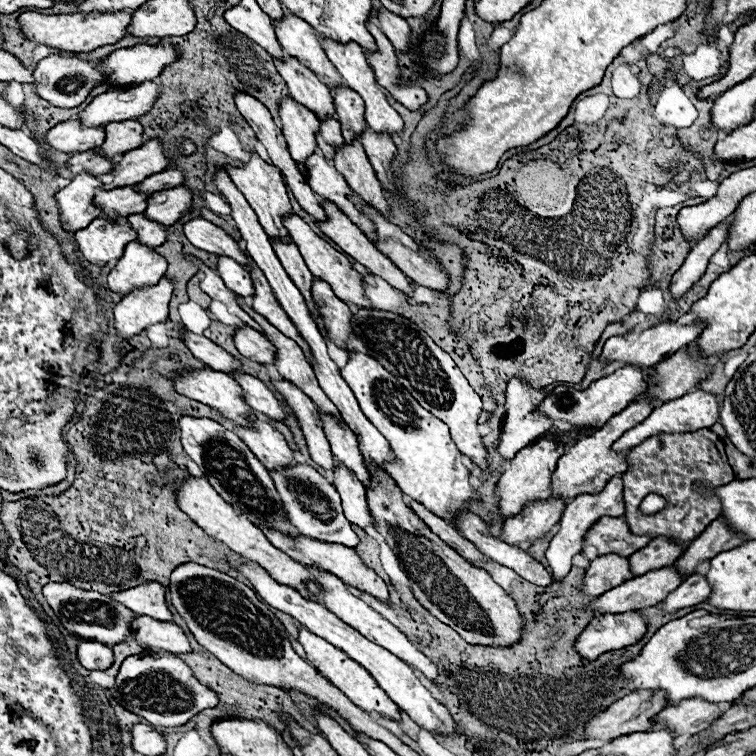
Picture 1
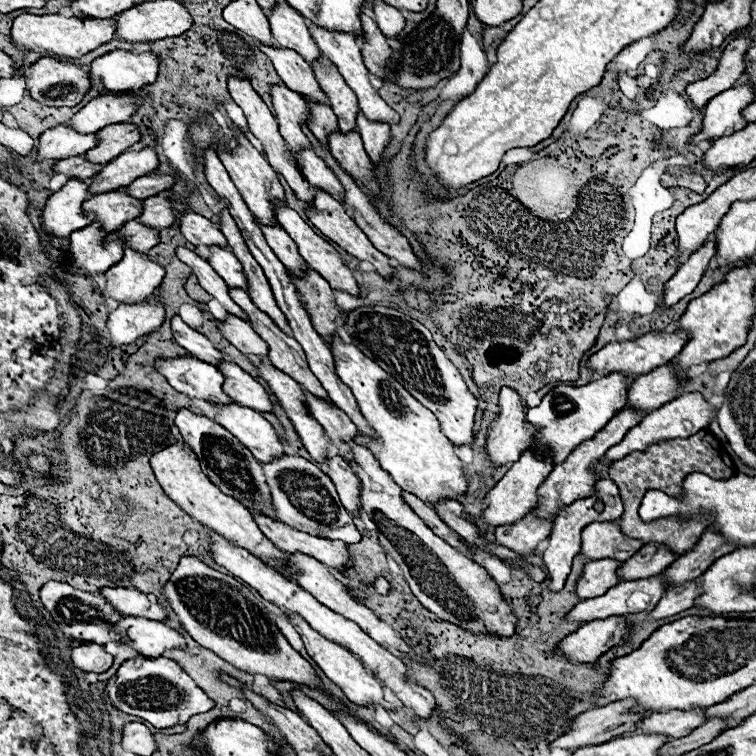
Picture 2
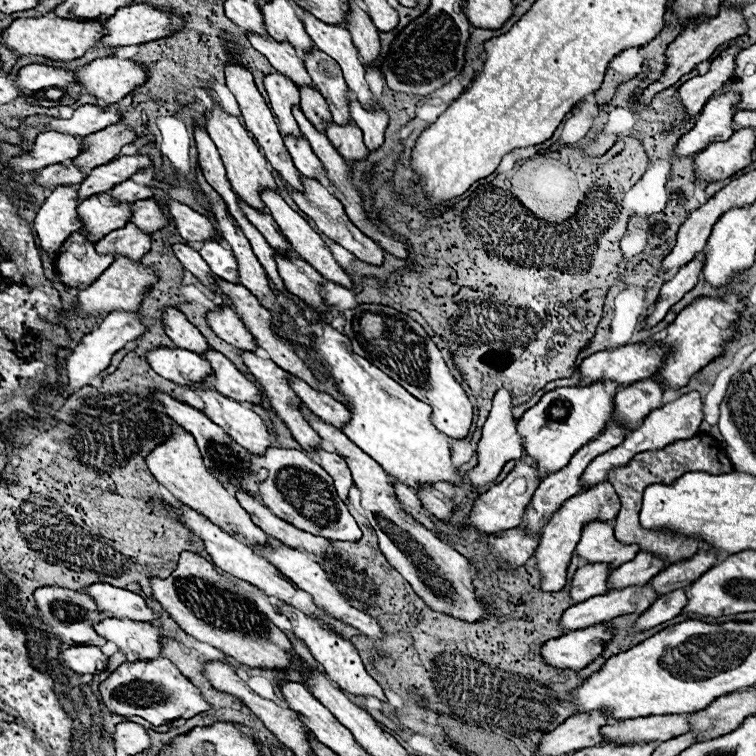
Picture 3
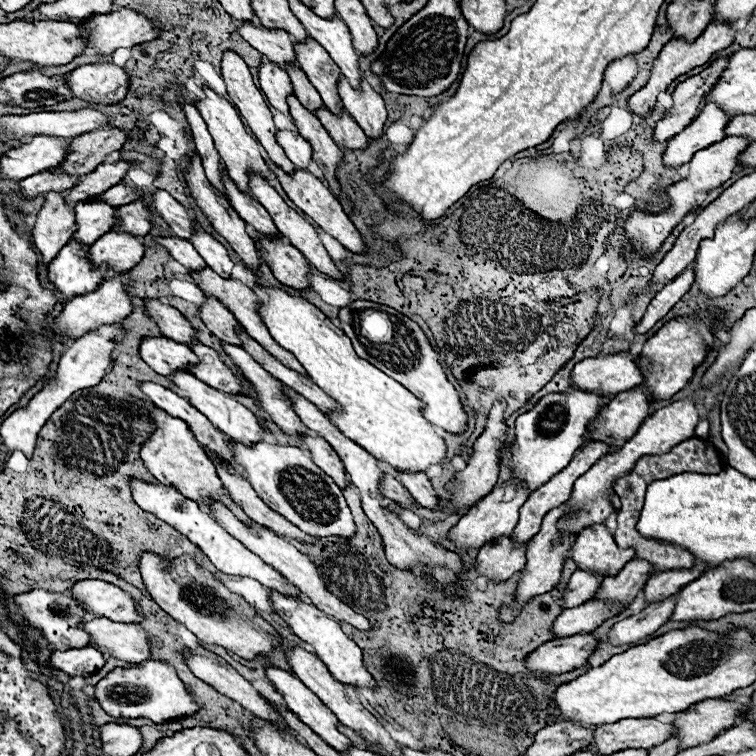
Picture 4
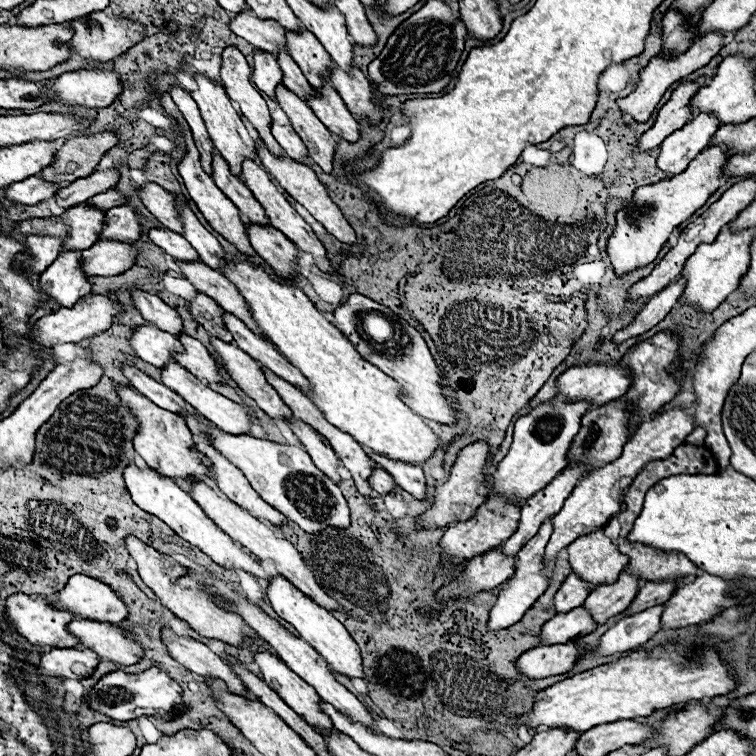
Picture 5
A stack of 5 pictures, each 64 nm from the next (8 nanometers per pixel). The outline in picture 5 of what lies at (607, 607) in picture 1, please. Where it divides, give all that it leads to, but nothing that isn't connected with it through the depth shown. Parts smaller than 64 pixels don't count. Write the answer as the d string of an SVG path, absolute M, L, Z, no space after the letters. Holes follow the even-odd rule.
M580 606L578 610L570 610L570 614L556 614L554 618L546 620L538 632L538 638L544 646L566 644L590 634L594 628L594 620Z

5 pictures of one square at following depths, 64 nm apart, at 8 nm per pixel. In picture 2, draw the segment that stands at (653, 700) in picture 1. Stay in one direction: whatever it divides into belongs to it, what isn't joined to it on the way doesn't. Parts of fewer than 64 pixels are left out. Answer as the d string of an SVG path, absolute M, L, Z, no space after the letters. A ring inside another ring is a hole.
M612 702L602 708L592 708L584 714L578 714L568 730L550 742L548 748L568 750L578 746L594 746L634 730L634 722L642 720L646 714L626 714L630 706L632 702Z

